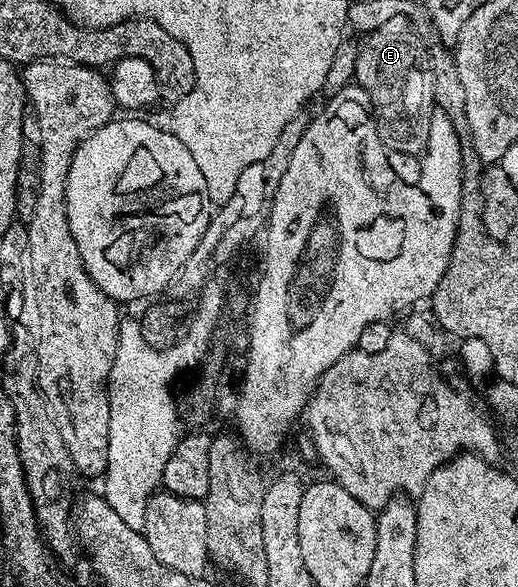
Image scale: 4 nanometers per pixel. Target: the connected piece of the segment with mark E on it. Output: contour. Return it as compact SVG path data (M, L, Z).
M400 16L391 18L383 26L373 29L360 41L357 50L357 61L355 62L355 83L358 88L363 89L369 95L369 107L375 113L377 121L377 133L381 144L390 153L406 152L409 156L420 157L424 153L429 141L431 130L431 118L434 109L421 108L421 103L432 101L433 86L431 83L431 72L427 67L427 60L421 57L421 44L413 33L414 25Z

